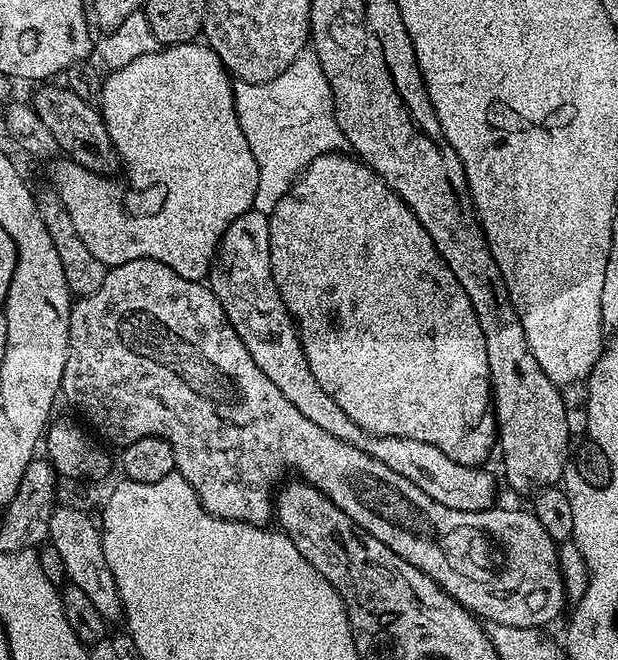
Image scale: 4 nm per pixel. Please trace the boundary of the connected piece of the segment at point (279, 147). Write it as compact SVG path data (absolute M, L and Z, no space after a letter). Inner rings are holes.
M311 51L301 52L278 78L265 84L236 80L232 85L238 126L250 142L254 162L258 162L258 194L253 209L271 214L274 206L292 189L296 177L328 152L343 153L346 141L334 114L330 82Z

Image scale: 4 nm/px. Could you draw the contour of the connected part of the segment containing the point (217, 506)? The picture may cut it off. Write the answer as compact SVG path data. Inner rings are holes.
M141 258L141 260L120 264L117 268L108 268L106 278L102 278L102 286L98 286L94 294L81 296L73 303L68 331L68 353L66 366L62 370L60 391L63 399L68 399L106 439L113 440L116 446L138 442L138 438L151 436L170 442L170 450L174 450L176 472L182 478L186 478L186 482L190 482L194 494L198 494L200 504L211 516L217 516L223 520L240 520L243 524L267 525L274 516L274 493L278 485L289 474L295 474L322 494L326 494L326 498L333 500L352 521L362 526L362 530L374 534L378 542L386 542L386 546L390 546L394 554L406 558L410 566L420 568L422 574L429 576L443 592L453 596L462 607L467 608L473 616L483 621L511 628L543 629L544 624L559 618L560 611L563 610L564 604L566 605L564 583L558 564L557 541L552 540L550 534L546 534L546 526L538 522L535 514L531 511L523 512L520 508L500 508L501 506L493 506L481 512L450 510L450 506L442 506L442 502L434 502L434 498L418 490L418 486L414 486L410 478L402 478L402 474L396 474L394 470L390 470L390 466L384 466L382 462L378 462L378 458L347 444L342 438L334 438L334 434L326 434L322 426L314 426L314 422L310 422L310 418L306 418L306 414L302 414L302 410L298 410L298 406L294 406L294 402L290 402L290 398L286 398L286 394L282 394L282 390L278 390L278 386L274 386L274 382L270 382L270 378L266 378L262 370L258 370L258 362L254 362L254 358L250 358L250 350L242 346L242 338L238 338L234 326L230 326L226 318L226 310L222 310L222 302L218 302L218 298L207 283L182 278L182 274L170 270L170 266L162 262Z

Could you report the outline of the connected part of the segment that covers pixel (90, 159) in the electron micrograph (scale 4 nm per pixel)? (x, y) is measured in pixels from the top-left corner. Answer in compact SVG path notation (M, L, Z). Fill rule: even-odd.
M56 82L41 83L37 87L40 89L30 97L32 109L38 114L38 118L42 118L42 123L50 129L50 134L54 134L54 142L58 142L60 152L67 159L100 176L112 176L115 168L121 167L122 161L112 145L104 119L89 101L78 98L78 94L74 94L67 86L57 84Z

